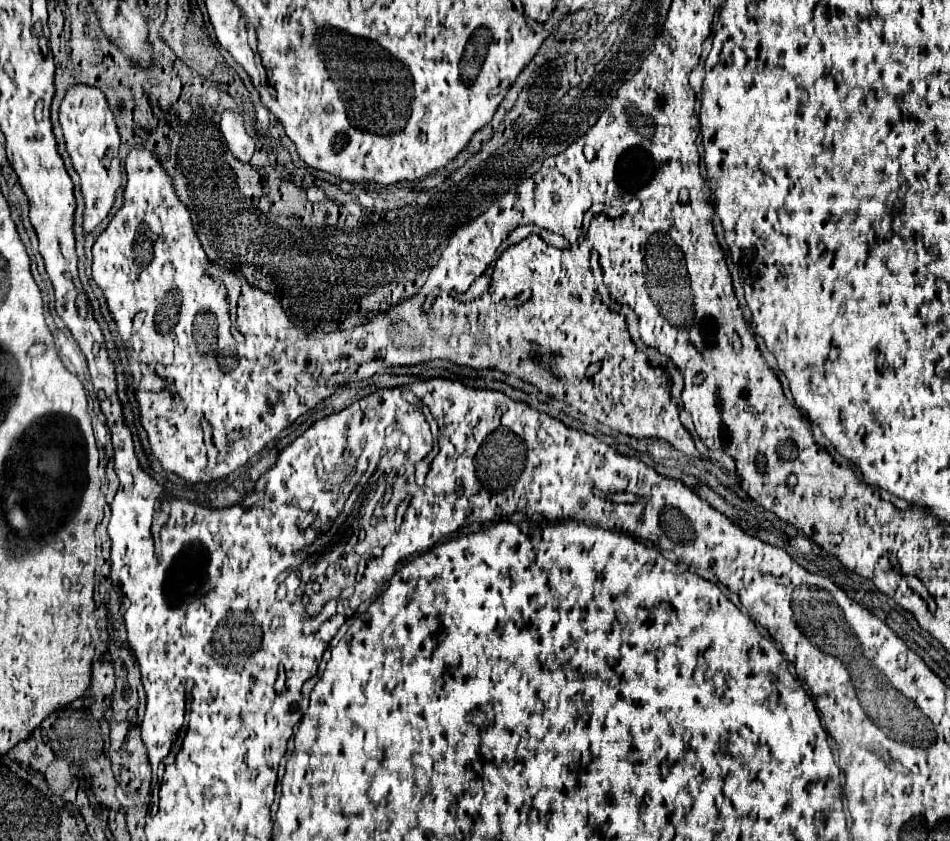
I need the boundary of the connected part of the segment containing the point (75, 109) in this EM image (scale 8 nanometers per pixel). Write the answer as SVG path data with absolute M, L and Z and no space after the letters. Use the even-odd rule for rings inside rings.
M75 84L67 90L59 120L63 128L63 136L67 142L67 152L75 164L75 170L81 176L81 190L85 196L85 232L93 232L97 224L101 224L113 208L115 196L123 182L123 170L119 162L121 138L117 132L117 124L113 120L113 112L107 106L105 94L99 88Z

